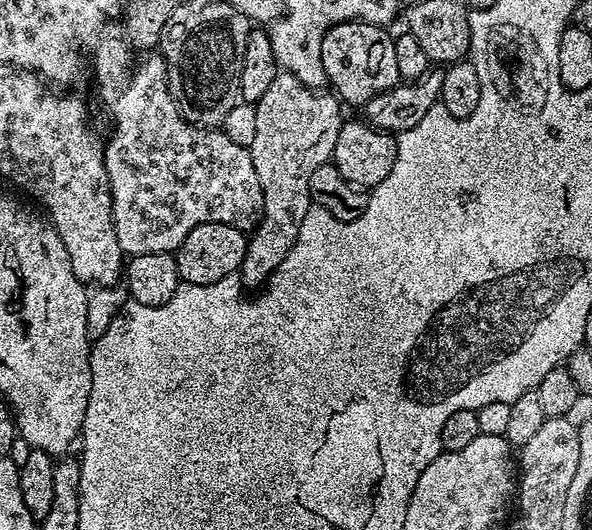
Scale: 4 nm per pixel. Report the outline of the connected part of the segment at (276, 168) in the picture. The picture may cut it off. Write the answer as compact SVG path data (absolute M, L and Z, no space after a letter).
M278 72L263 99L255 104L255 143L247 148L255 175L259 175L263 203L261 216L249 237L247 255L239 270L242 286L264 286L276 274L279 263L292 253L295 239L301 236L301 222L311 212L311 171L320 165L330 164L335 139L343 124L342 102L332 92L308 89L294 73Z

